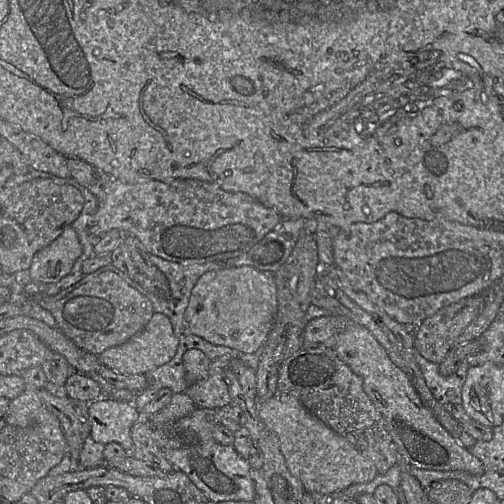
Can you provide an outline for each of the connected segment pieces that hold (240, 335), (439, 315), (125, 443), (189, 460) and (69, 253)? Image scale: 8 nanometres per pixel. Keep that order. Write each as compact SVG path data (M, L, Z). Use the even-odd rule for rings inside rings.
M239 266L203 274L192 289L184 319L190 331L206 341L250 354L264 345L276 313L274 273Z
M478 294L445 306L424 319L414 332L417 352L439 364L463 330L477 319L483 306L484 298Z
M100 397L88 406L91 422L90 436L101 444L119 443L133 456L131 428L138 421L140 411L134 403Z
M215 440L204 444L167 449L164 457L175 468L185 473L210 501L252 501L255 498L255 484L250 477L250 465L238 455L233 446L222 445Z
M72 225L48 246L37 252L29 271L32 281L56 283L72 273L76 260L82 254L82 246Z

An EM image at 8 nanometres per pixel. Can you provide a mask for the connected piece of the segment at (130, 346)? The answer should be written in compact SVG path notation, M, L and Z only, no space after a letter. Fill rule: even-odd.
M154 313L142 331L123 344L107 348L98 355L99 361L120 374L144 374L170 361L179 344L170 319L162 313Z

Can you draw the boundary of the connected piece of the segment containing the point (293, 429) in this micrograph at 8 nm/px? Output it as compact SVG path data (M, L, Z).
M278 391L261 402L257 414L265 428L278 437L289 472L309 493L340 492L352 484L371 482L378 474L371 459L361 454L347 439L309 412L289 393Z

